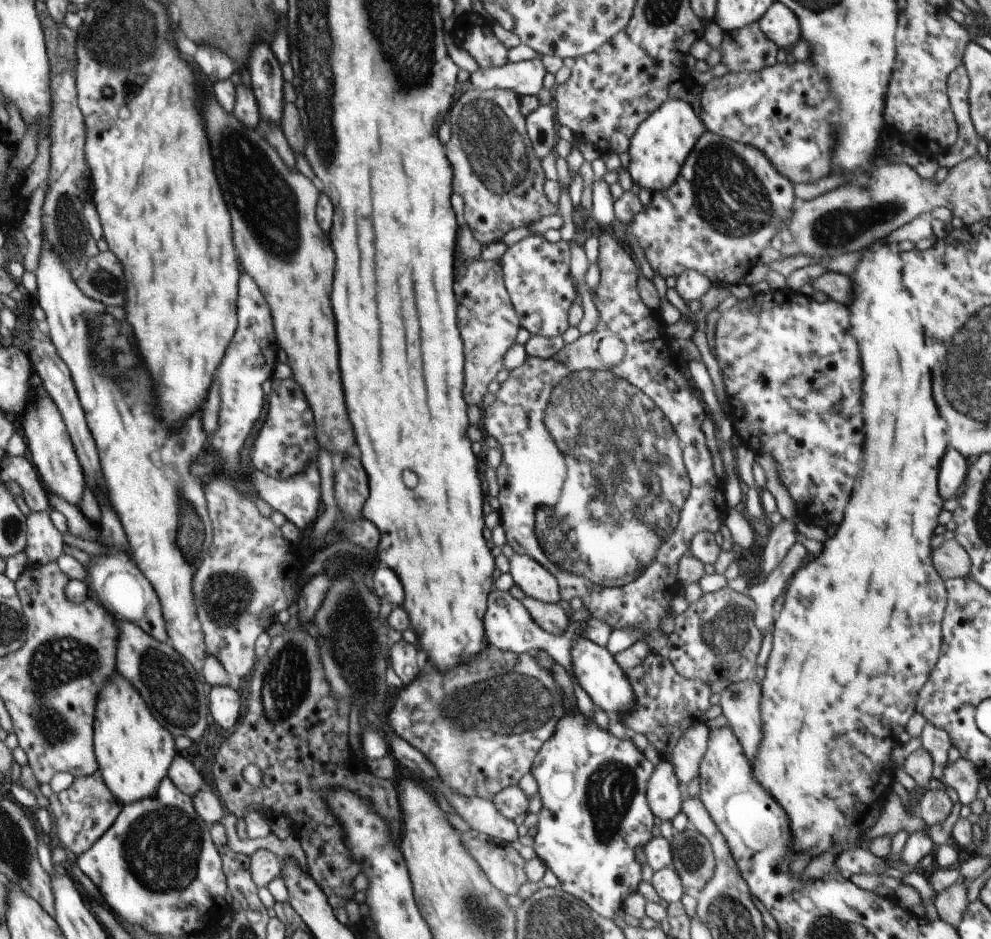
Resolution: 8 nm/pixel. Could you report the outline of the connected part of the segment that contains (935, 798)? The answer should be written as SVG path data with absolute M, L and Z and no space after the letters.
M928 788L919 800L915 814L926 825L937 825L952 812L954 801L955 798L948 791Z

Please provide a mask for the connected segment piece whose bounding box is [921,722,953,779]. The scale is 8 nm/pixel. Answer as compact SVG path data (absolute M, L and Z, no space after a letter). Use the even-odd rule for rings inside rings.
M927 722L921 737L923 747L933 758L933 777L941 779L943 768L948 762L948 750L953 745L950 735L943 728L935 727L931 722Z

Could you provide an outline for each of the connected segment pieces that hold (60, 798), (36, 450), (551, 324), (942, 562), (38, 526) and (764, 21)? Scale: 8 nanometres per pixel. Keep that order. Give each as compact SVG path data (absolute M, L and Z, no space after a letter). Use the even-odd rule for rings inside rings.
M100 770L94 775L75 777L72 786L59 794L53 793L48 799L56 817L56 843L71 858L87 852L114 825L124 809L124 804L106 787Z
M37 382L34 388L35 396L23 414L25 442L27 444L28 458L39 474L43 487L50 493L64 499L66 502L78 506L82 501L85 489L85 473L81 461L76 456L76 450L70 440L68 426L64 426L60 410L51 397Z
M532 234L523 238L516 244L507 247L502 258L498 260L503 270L503 279L506 290L510 295L515 311L522 327L531 335L554 338L561 336L569 327L569 308L572 303L579 300L578 290L570 270L571 244L561 239L556 243L549 242L540 234Z
M956 540L944 541L932 552L934 568L944 579L968 577L971 569L970 555Z
M49 511L33 512L29 516L29 565L40 566L57 561L65 548L64 534L54 526Z
M779 1L774 2L759 21L762 33L779 49L790 51L801 40L801 29L794 12Z

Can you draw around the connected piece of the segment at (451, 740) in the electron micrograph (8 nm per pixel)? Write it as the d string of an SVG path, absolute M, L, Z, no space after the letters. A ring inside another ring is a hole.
M486 644L486 648L474 659L470 659L469 663L462 663L458 668L452 668L442 674L441 671L430 668L428 672L419 675L413 682L404 685L392 710L388 717L389 726L400 736L406 743L409 743L413 748L418 748L418 751L432 764L436 770L439 780L450 789L457 791L461 796L482 798L486 801L493 799L507 787L518 786L520 779L531 772L531 768L542 745L554 734L555 728L565 711L566 706L563 702L563 691L550 670L542 668L536 660L534 653L516 654L512 651L500 651L493 645Z

